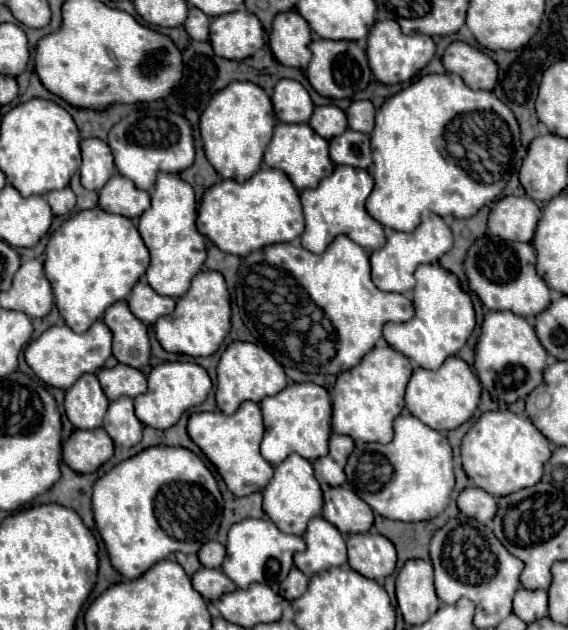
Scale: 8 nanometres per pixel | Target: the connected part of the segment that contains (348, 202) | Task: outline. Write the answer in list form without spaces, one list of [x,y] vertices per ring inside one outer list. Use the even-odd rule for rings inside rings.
[[[336,166],[334,174],[330,174],[330,178],[324,178],[316,188],[302,190],[300,198],[304,206],[304,218],[306,218],[302,246],[314,254],[322,254],[322,250],[326,250],[326,246],[338,234],[344,234],[366,250],[382,248],[386,244],[384,228],[366,212],[366,206],[364,206],[368,194],[372,192],[372,186],[374,186],[374,180],[368,170],[354,168],[354,166]]]

